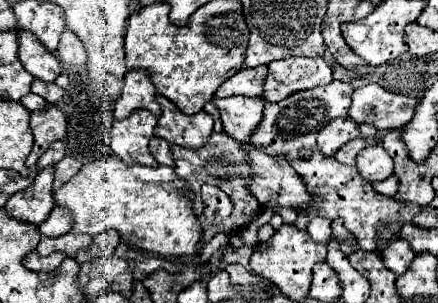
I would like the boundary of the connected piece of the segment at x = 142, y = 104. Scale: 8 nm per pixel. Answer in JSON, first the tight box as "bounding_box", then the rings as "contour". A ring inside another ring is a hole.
{"bounding_box":[113,70,161,120],"contour":[[[129,70],[123,80],[125,80],[125,86],[123,86],[119,98],[113,102],[117,120],[125,118],[129,112],[133,112],[137,108],[145,108],[145,110],[153,112],[155,116],[161,114],[161,108],[155,102],[155,86],[153,86],[147,70]]]}

